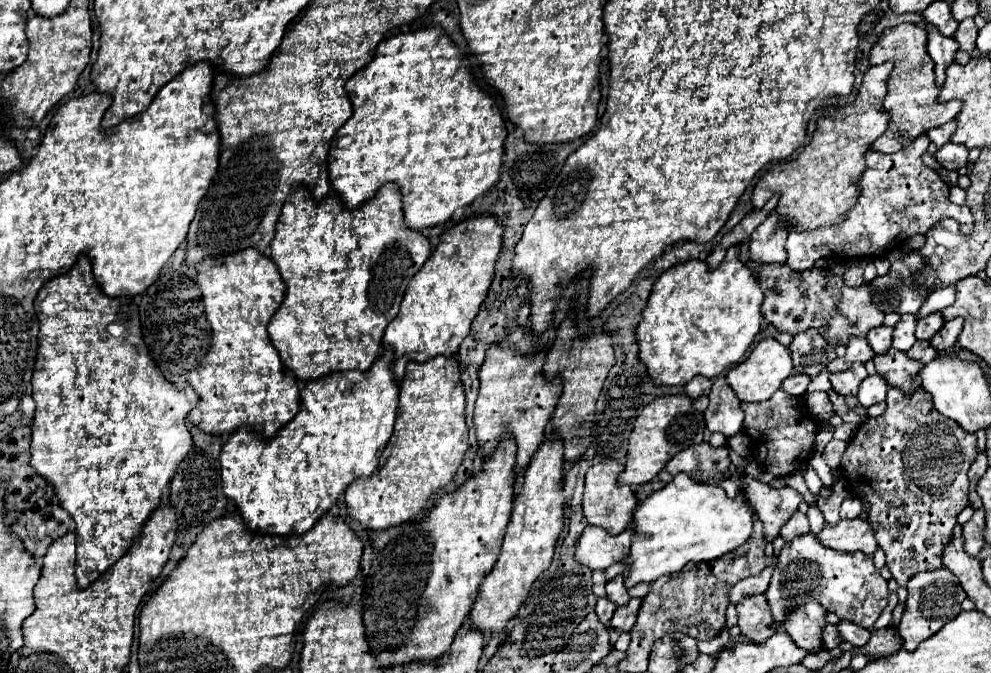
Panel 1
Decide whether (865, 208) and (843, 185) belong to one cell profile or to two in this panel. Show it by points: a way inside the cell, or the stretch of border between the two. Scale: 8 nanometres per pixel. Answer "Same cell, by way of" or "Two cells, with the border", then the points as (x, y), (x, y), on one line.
Two cells, with the border (809, 229), (814, 230), (816, 227), (832, 226), (844, 220), (847, 212), (857, 203), (861, 195), (859, 182), (866, 168), (865, 154), (872, 149)

